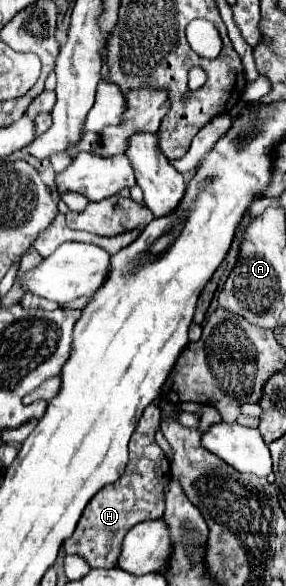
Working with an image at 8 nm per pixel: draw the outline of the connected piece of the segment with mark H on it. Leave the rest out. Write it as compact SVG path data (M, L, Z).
M160 398L152 401L136 425L130 441L130 461L124 475L118 481L102 487L90 499L90 505L86 505L86 513L82 513L74 535L64 541L66 553L78 553L88 561L90 567L116 565L122 551L122 537L130 531L130 527L140 521L158 519L164 513L164 491L170 483L170 461L154 441L154 433L160 427L160 402Z

